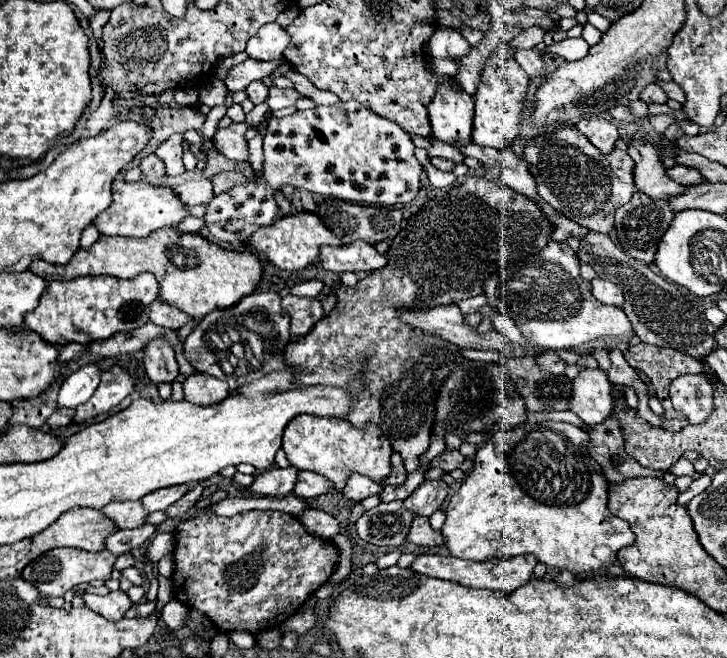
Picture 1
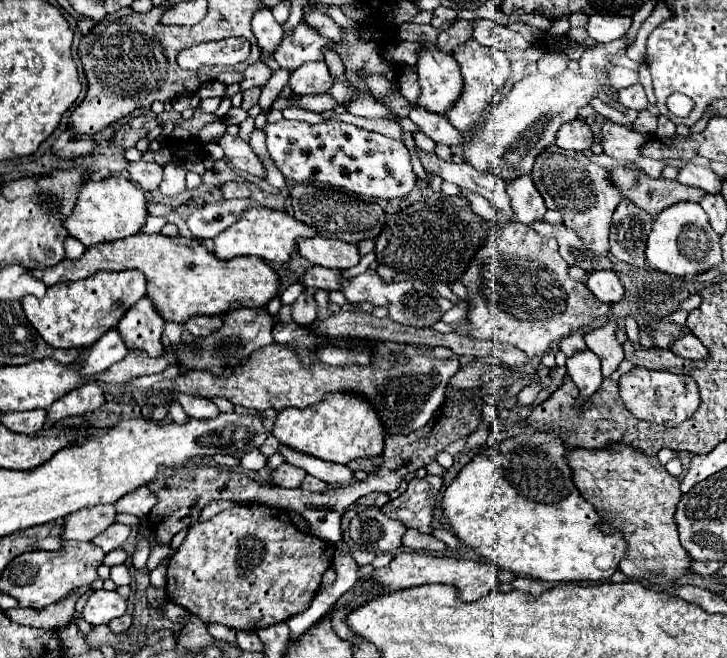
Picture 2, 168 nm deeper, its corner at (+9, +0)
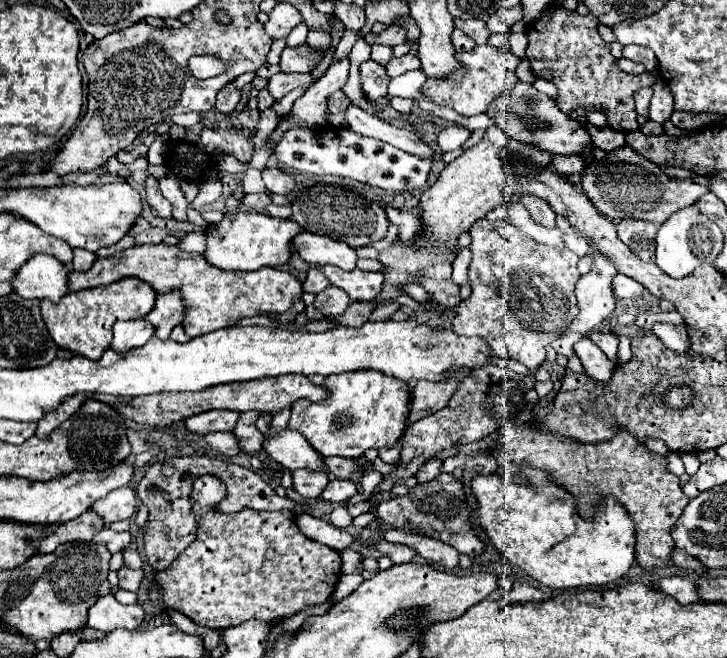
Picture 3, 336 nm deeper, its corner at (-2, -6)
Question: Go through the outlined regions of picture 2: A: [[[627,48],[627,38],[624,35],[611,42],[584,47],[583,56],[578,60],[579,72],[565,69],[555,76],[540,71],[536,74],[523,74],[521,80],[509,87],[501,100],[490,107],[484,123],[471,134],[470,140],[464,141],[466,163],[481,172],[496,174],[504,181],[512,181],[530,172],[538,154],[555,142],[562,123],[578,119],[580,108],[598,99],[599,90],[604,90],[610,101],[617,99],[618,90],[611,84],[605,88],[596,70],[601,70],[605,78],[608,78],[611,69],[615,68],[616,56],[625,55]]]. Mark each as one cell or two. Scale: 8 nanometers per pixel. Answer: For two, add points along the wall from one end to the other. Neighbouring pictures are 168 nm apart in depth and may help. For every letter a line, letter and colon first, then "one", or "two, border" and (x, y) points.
A: one

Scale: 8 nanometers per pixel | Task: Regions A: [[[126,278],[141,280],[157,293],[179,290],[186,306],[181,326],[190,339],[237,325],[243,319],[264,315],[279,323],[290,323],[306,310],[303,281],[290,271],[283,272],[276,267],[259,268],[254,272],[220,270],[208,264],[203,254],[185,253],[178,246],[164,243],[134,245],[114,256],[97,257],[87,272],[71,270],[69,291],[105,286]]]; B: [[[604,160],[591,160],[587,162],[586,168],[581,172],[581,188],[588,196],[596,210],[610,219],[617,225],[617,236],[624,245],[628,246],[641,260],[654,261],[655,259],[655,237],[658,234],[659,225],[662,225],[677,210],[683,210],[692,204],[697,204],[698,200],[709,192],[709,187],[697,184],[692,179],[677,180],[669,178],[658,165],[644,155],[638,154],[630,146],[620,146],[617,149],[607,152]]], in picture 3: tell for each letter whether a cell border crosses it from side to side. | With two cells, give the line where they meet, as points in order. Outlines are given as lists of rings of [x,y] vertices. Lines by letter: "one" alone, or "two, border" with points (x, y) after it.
A: one
B: two, border (617, 225), (624, 218), (644, 219), (658, 225)

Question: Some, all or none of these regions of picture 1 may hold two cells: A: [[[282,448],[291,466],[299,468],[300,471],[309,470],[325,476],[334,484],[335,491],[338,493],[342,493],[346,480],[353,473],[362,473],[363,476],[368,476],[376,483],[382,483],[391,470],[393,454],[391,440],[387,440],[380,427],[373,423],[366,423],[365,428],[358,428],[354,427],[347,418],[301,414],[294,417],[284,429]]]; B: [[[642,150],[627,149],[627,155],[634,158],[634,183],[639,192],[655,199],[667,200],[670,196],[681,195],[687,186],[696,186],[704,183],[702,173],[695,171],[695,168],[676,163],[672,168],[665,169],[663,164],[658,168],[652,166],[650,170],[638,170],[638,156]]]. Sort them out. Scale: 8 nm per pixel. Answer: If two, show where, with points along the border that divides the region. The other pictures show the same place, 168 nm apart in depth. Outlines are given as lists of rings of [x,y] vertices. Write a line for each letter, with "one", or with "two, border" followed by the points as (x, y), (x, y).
A: one
B: two, border (667, 170), (666, 173), (671, 178), (685, 187)

